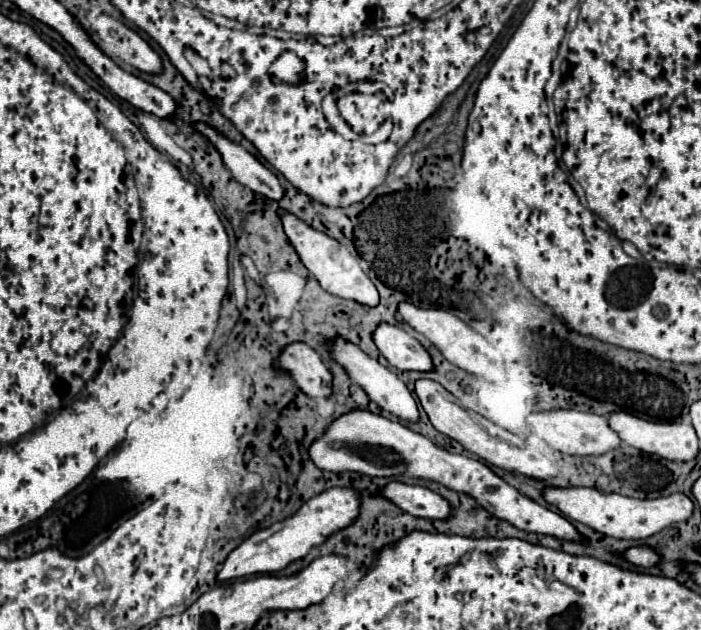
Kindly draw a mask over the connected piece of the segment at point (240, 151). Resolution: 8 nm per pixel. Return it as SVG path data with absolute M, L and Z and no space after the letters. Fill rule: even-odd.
M201 122L195 126L195 130L205 134L215 144L215 148L223 156L227 170L233 174L233 178L237 182L241 182L243 186L251 188L253 192L257 192L269 200L281 200L285 196L285 190L283 190L279 178L269 168L265 168L255 156L251 156L245 148L227 140L225 136L217 134L211 126L205 126Z

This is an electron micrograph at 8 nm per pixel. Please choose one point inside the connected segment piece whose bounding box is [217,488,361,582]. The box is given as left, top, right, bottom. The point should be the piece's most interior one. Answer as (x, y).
(270, 550)

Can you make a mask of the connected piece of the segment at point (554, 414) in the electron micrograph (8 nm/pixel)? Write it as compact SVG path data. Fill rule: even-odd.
M551 410L551 412L533 414L529 418L529 424L533 426L533 432L537 432L543 440L549 442L551 448L555 448L563 454L601 456L615 448L621 448L621 438L615 430L611 430L605 416L585 414L585 412L577 412L577 410Z

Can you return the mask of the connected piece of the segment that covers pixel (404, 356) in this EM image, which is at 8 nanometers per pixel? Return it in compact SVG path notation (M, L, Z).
M379 326L373 338L381 356L385 356L387 362L397 370L431 372L435 368L429 352L413 336L397 326Z

